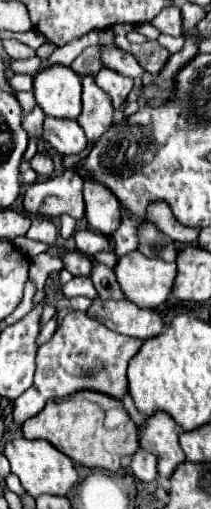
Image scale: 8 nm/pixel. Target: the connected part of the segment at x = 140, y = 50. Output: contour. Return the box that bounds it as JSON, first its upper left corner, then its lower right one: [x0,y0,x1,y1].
[113,26,169,74]

